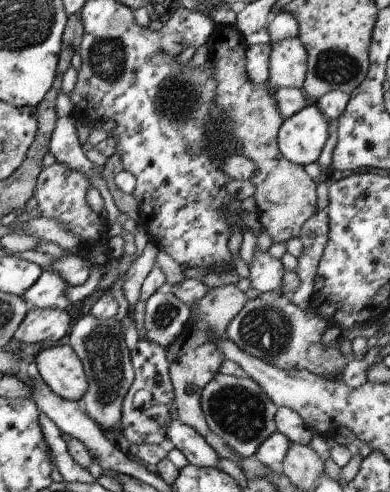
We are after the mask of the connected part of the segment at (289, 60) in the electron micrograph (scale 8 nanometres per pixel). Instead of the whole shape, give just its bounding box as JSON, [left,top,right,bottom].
[266,34,308,91]

